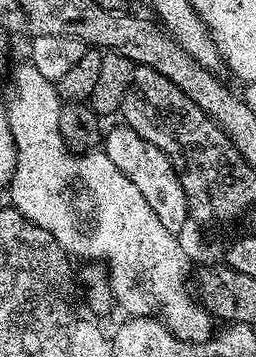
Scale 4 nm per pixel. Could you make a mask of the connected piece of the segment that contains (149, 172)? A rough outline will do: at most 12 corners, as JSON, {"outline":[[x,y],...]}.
{"outline":[[131,126],[106,131],[102,149],[173,232],[187,197],[165,152]]}

